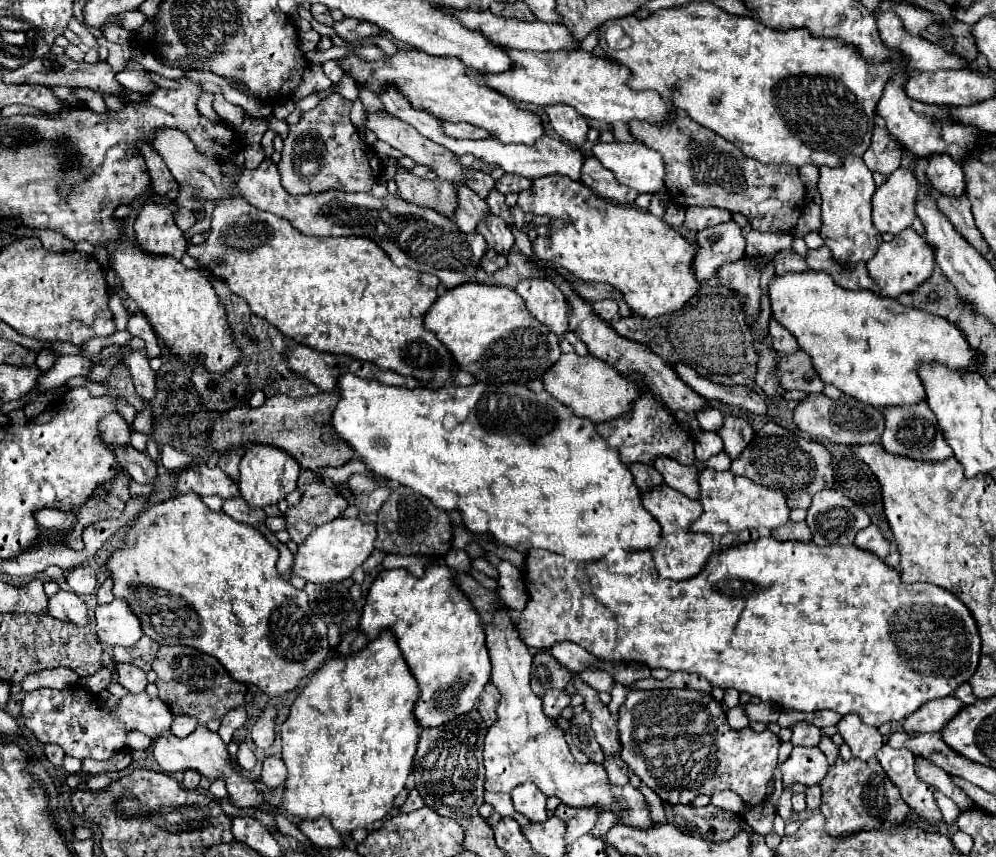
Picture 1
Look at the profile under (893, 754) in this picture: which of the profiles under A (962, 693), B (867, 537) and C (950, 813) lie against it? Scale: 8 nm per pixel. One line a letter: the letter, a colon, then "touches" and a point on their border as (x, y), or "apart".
A: apart
B: apart
C: touches (936, 803)

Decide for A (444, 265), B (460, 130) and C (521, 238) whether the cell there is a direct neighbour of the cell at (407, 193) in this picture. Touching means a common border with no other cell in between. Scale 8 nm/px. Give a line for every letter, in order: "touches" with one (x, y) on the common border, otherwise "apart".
A: touches (423, 205)
B: apart
C: apart

